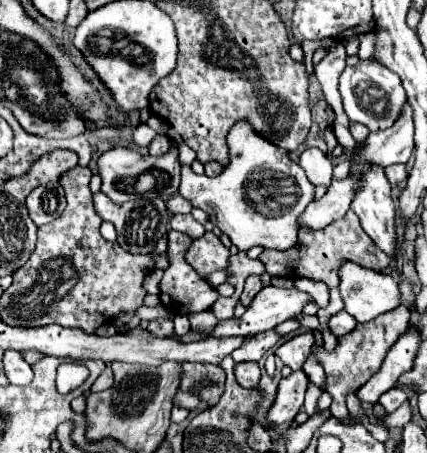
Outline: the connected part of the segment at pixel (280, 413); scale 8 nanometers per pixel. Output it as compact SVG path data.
M302 370L292 372L288 378L282 378L276 390L276 400L266 414L264 428L292 422L304 404L306 386L308 386L308 376Z

